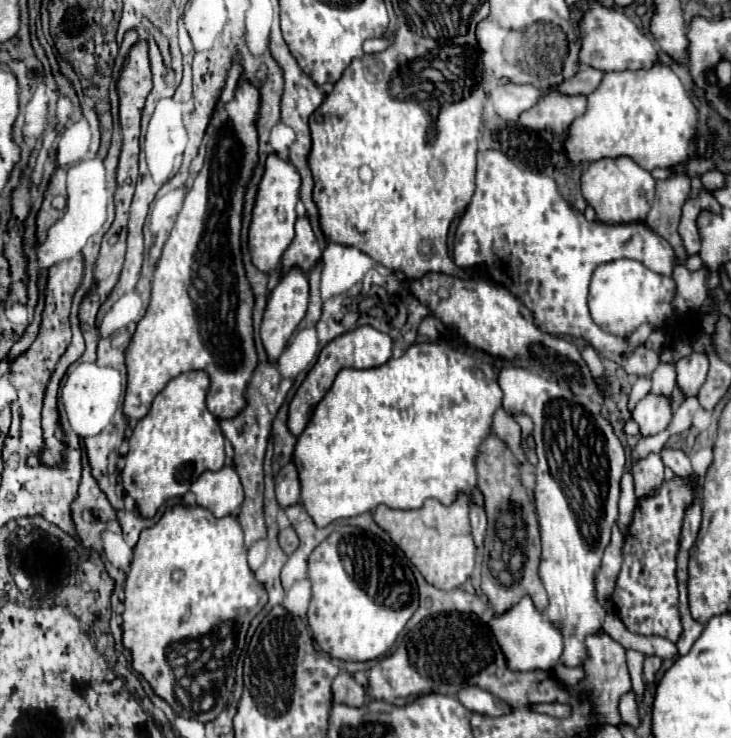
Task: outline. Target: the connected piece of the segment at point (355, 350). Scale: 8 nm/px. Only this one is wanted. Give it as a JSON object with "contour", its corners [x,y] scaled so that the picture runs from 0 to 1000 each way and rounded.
{"contour":[[[497,440],[497,443],[491,443],[491,446],[480,449],[480,451],[469,451],[469,457],[458,457],[458,462],[450,462],[450,465],[439,473],[434,492],[431,492],[428,500],[420,505],[417,516],[412,519],[412,524],[406,527],[404,538],[401,538],[398,546],[395,546],[395,568],[393,568],[395,584],[406,592],[406,589],[417,581],[417,576],[420,576],[420,570],[423,570],[423,565],[425,565],[425,554],[445,538],[445,533],[447,533],[450,524],[456,522],[458,508],[461,508],[466,500],[472,500],[472,497],[480,497],[480,500],[508,500],[508,497],[518,497],[518,495],[524,495],[527,489],[535,486],[535,470],[538,470],[535,457],[532,457],[529,451],[521,451],[521,449],[510,446],[510,443],[505,443],[505,440]]]}

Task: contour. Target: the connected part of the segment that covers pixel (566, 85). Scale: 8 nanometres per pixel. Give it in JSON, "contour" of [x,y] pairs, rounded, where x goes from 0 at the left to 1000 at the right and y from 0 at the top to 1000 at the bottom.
{"contour":[[[795,91],[795,96],[787,104],[781,104],[778,110],[770,110],[767,123],[776,129],[792,129],[792,126],[806,129],[819,118],[822,107],[825,107],[825,96],[811,91]]]}

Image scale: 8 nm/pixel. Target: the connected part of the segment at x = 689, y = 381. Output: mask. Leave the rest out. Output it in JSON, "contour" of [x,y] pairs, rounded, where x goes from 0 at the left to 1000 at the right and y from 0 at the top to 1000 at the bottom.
{"contour":[[[945,478],[934,486],[929,486],[926,492],[926,524],[937,538],[953,535],[964,511],[967,511],[967,500],[970,500],[970,486],[962,478]]]}

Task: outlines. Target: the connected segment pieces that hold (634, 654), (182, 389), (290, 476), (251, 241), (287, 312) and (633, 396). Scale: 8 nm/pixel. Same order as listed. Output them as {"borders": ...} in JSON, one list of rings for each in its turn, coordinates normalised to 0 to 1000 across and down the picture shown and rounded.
{"borders":[[[[858,879],[858,904],[860,904],[866,936],[871,939],[871,947],[874,947],[874,944],[880,944],[880,934],[882,934],[882,923],[880,923],[880,885]]],[[[278,503],[250,505],[228,519],[228,524],[212,538],[207,549],[207,562],[201,560],[182,581],[176,592],[176,611],[168,619],[171,630],[166,638],[166,654],[171,671],[182,673],[193,701],[209,701],[218,687],[234,676],[248,673],[259,665],[259,657],[269,652],[269,646],[280,638],[294,638],[305,633],[308,625],[308,592],[302,587],[300,570],[283,557],[280,535],[286,530],[286,511]]],[[[393,627],[376,646],[376,671],[382,687],[390,690],[393,684],[409,682],[409,668],[412,668],[412,657],[409,657],[406,636],[401,627]]],[[[368,210],[363,218],[363,232],[354,245],[346,289],[343,289],[343,308],[341,308],[341,321],[338,321],[338,335],[346,359],[354,367],[371,367],[382,359],[387,340],[395,335],[401,327],[401,305],[406,297],[404,280],[409,275],[409,253],[412,243],[404,232],[404,226],[395,218],[382,215],[379,210]]],[[[401,362],[382,381],[382,386],[371,394],[371,400],[365,405],[365,419],[363,419],[360,435],[357,435],[357,462],[360,462],[363,478],[365,478],[371,492],[376,492],[382,486],[382,481],[387,478],[387,473],[393,470],[395,457],[401,454],[406,440],[417,430],[420,411],[423,411],[423,381],[420,381],[420,373],[409,362]]],[[[874,511],[871,514],[867,520],[867,524],[865,524],[859,542],[859,554],[862,558],[865,558],[871,546],[888,533],[891,522],[891,512]]]]}

